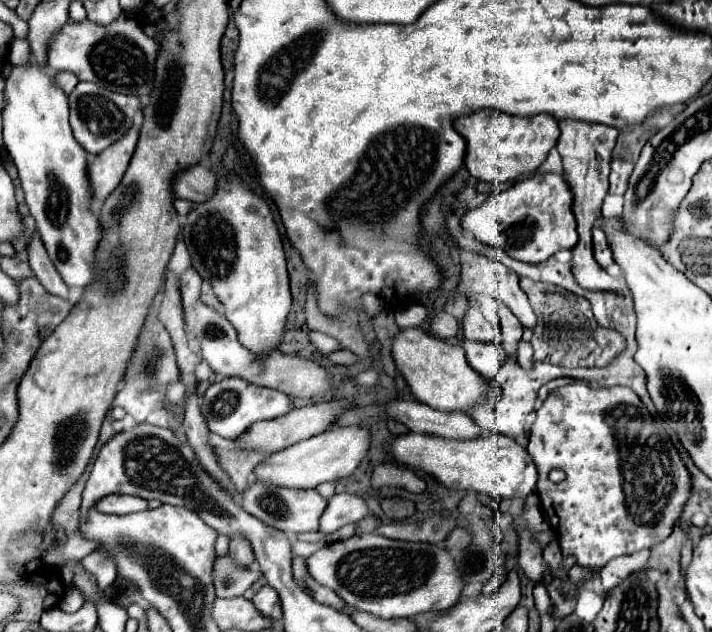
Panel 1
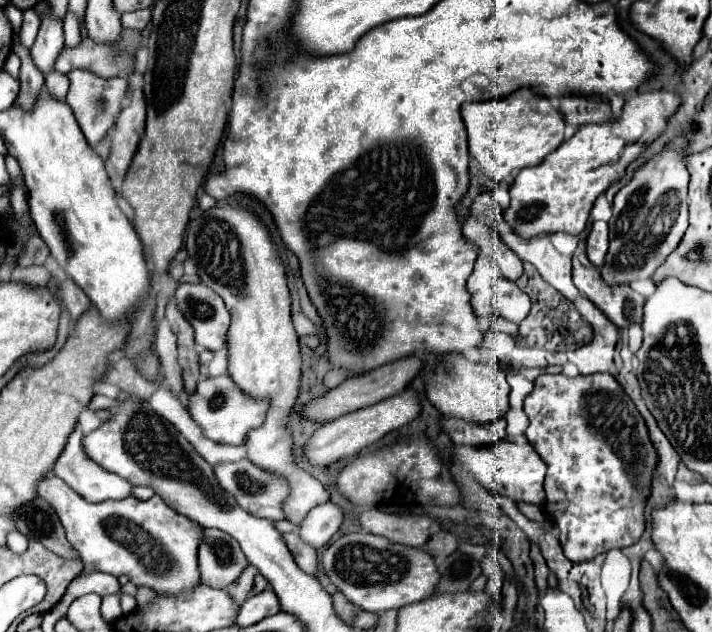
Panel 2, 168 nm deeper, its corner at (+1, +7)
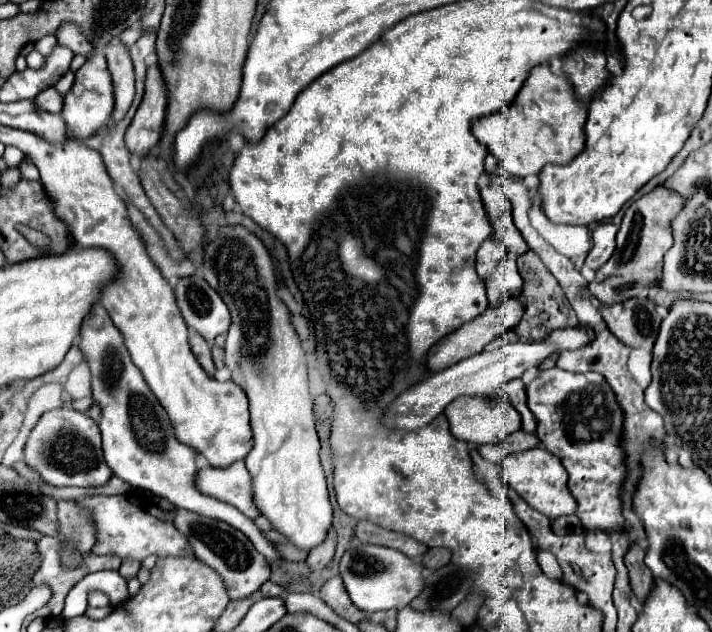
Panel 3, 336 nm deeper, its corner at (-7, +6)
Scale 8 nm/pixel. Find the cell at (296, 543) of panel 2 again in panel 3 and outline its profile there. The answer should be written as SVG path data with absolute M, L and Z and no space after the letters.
M262 531L262 533L264 533L264 537L268 537L274 543L274 547L278 547L278 553L282 555L282 559L286 559L286 561L304 561L306 559L306 553L296 549L284 535L280 535L276 531Z

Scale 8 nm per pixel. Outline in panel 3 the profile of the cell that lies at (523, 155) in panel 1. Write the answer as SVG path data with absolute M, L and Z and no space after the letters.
M548 63L534 67L516 101L494 115L474 121L474 137L486 145L512 177L540 173L548 163L570 163L586 143L584 123L588 111L580 105L566 75L554 75Z

